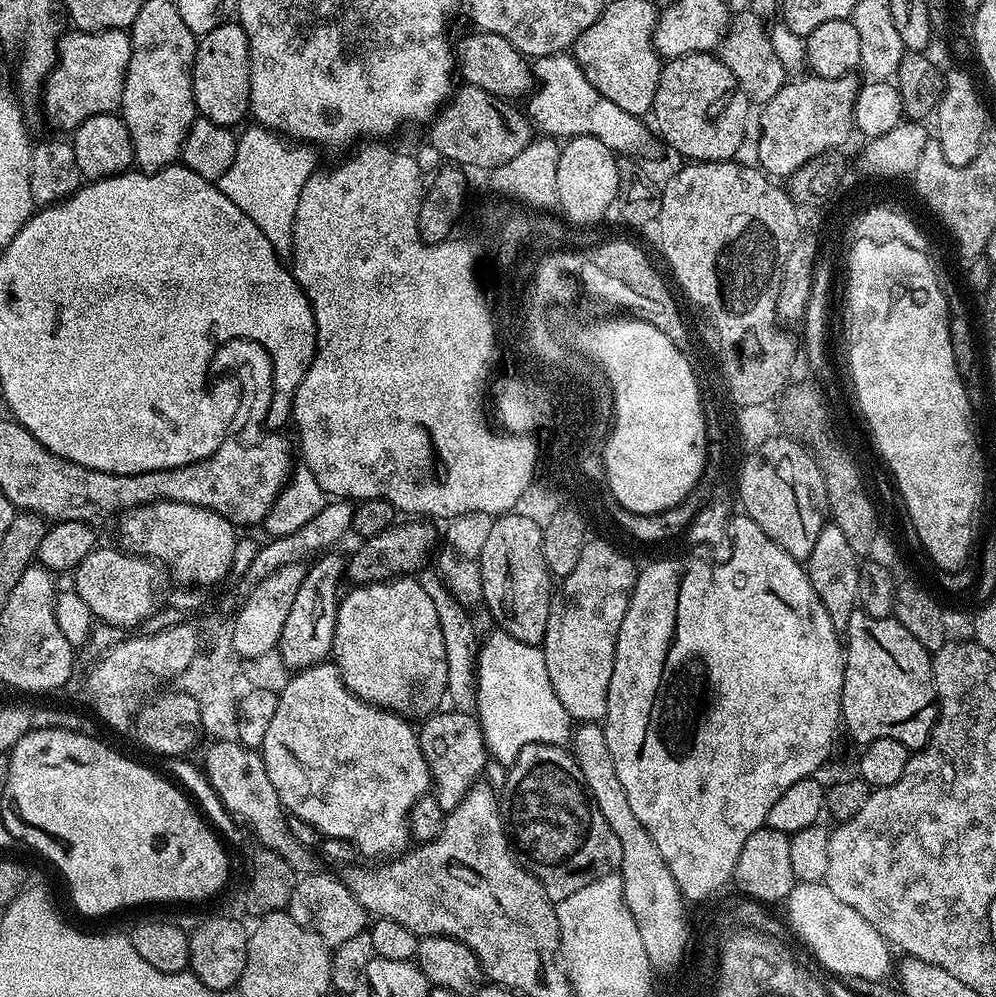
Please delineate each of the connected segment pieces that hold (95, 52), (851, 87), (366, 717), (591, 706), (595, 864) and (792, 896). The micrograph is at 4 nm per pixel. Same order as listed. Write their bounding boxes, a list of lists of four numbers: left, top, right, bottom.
[[42,28,132,134],[754,74,861,178],[262,662,432,858],[542,539,637,722],[502,744,622,902],[786,882,893,981]]

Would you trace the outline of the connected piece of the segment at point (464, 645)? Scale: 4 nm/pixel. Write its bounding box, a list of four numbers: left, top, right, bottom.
[416,569,480,712]

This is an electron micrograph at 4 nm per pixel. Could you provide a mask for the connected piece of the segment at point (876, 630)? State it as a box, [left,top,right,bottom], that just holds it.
[840,610,936,750]

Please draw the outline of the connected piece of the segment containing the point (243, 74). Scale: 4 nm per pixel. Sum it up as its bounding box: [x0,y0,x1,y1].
[192,22,250,128]

